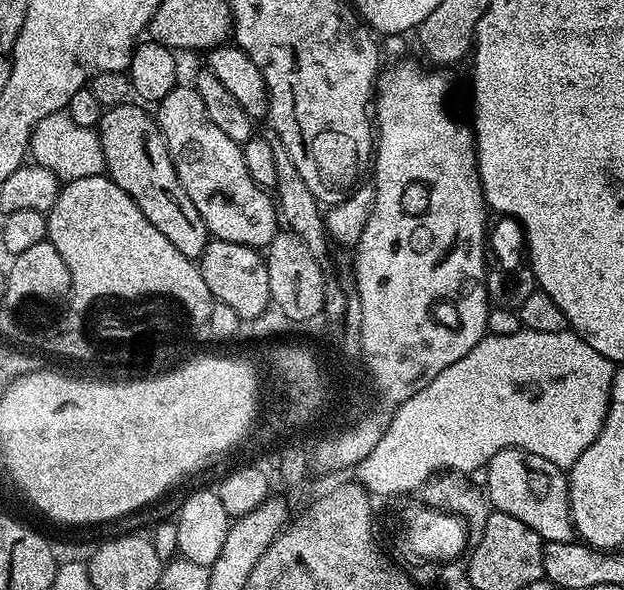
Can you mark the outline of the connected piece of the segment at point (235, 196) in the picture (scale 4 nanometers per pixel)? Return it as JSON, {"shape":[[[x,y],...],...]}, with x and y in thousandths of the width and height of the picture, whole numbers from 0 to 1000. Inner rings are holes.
{"shape":[[[282,142],[271,163],[252,175],[252,205],[284,298],[296,325],[303,325],[303,339],[309,339],[316,359],[322,359],[322,373],[329,373],[338,403],[410,420],[429,419],[450,388],[439,334],[399,298],[388,246],[367,237],[367,231],[335,203],[311,144],[293,144]]]}

